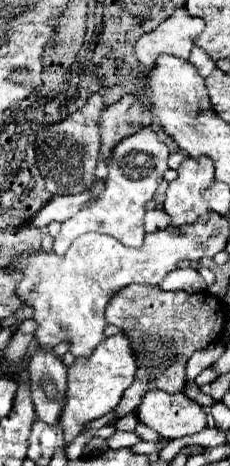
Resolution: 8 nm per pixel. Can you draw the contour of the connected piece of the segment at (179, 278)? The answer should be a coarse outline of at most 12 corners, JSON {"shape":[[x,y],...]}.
{"shape":[[194,268],[176,269],[158,284],[162,290],[206,290]]}

